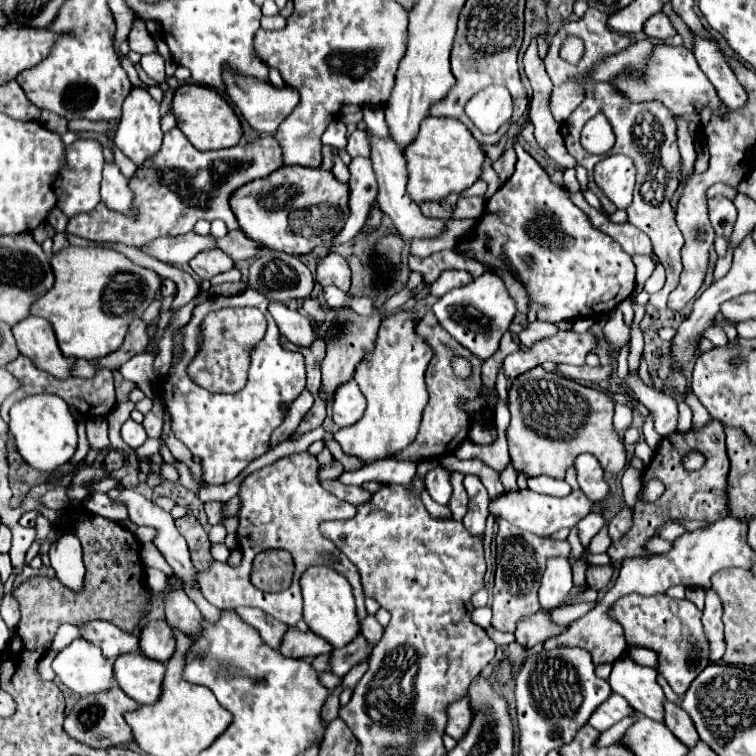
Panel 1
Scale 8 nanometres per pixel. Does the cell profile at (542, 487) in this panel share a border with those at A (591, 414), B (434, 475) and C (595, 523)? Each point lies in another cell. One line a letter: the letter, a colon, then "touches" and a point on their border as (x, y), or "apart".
A: touches (546, 475)
B: apart
C: apart

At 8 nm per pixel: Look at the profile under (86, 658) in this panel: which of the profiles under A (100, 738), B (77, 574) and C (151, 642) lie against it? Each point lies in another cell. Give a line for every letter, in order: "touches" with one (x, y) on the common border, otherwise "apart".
A: touches (97, 693)
B: apart
C: apart

